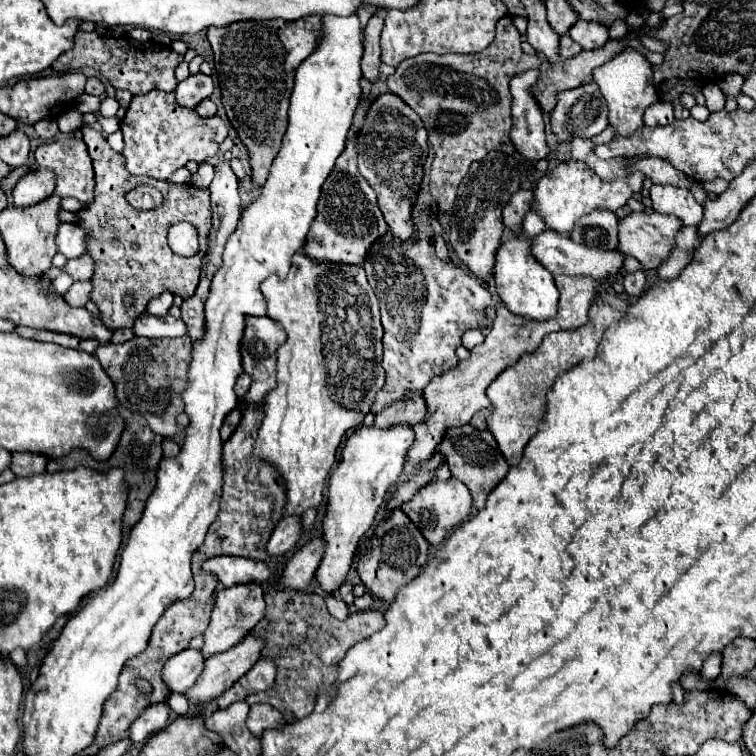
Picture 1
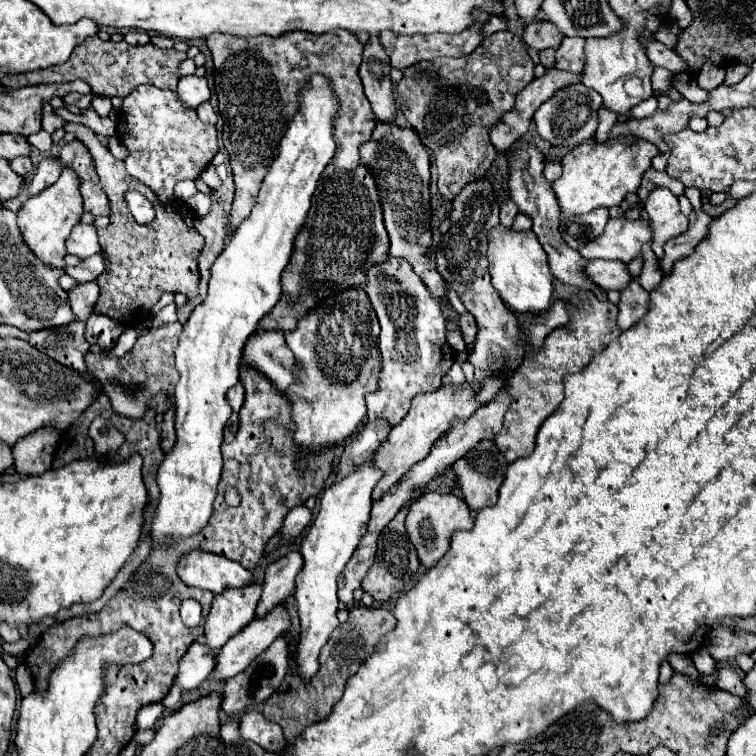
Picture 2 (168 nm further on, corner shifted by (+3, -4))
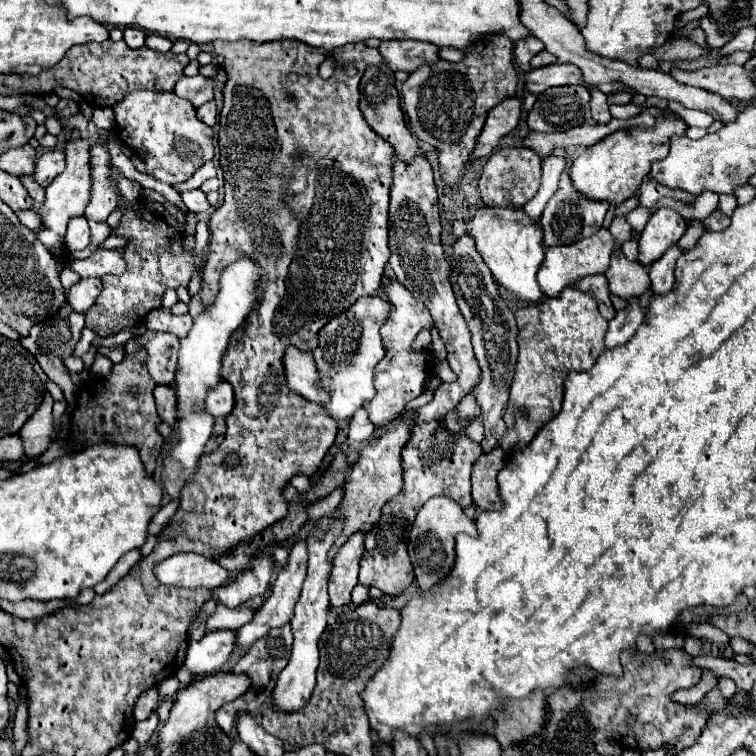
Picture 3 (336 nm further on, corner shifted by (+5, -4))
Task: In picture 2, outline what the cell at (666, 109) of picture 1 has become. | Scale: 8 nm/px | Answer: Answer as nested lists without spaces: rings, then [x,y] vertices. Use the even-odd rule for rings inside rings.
[[[651,96],[649,100],[645,100],[645,102],[631,108],[631,116],[637,118],[637,120],[649,118],[649,116],[653,116],[653,112],[657,112],[657,98],[655,96]]]

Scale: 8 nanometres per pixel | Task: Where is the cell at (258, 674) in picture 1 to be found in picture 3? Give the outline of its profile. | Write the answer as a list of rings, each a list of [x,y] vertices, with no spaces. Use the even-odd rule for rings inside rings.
[[[285,624],[285,626],[281,626],[281,628],[273,628],[271,632],[267,632],[267,636],[259,638],[259,640],[249,648],[249,652],[247,652],[245,656],[241,656],[241,660],[239,660],[237,666],[235,666],[235,672],[237,672],[237,674],[239,674],[239,672],[247,672],[247,674],[251,676],[253,684],[251,684],[251,688],[249,688],[241,698],[237,698],[237,700],[231,702],[231,704],[221,706],[221,708],[215,712],[215,722],[219,724],[219,728],[221,728],[225,734],[231,732],[231,728],[233,728],[235,718],[237,718],[239,712],[255,712],[255,710],[271,696],[271,690],[273,690],[275,682],[277,682],[279,672],[281,672],[281,670],[287,666],[287,662],[289,662],[291,642],[293,642],[291,626]]]

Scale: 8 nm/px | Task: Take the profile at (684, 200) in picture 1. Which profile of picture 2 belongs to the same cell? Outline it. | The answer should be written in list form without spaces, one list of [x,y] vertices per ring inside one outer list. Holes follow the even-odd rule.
[[[661,186],[649,192],[649,198],[645,200],[645,210],[651,218],[653,232],[655,232],[653,252],[661,260],[664,256],[663,244],[675,236],[681,236],[687,230],[689,220],[681,212],[677,196],[669,188],[661,188]]]

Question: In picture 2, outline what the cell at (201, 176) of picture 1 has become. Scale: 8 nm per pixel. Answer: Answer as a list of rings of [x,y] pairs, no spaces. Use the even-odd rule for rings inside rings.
[[[195,192],[195,194],[187,200],[187,204],[189,204],[189,208],[197,214],[197,217],[203,217],[209,212],[209,208],[211,208],[211,196],[205,194],[205,192]]]

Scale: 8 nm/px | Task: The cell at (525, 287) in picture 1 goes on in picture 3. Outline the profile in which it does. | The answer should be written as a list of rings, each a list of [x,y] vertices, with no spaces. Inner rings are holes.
[[[483,206],[469,222],[467,234],[475,240],[475,248],[481,254],[483,262],[489,266],[497,284],[513,292],[521,302],[539,302],[543,298],[541,288],[537,286],[537,270],[545,254],[543,230],[533,222],[521,224],[517,220],[531,220],[531,218],[523,212],[523,208]]]

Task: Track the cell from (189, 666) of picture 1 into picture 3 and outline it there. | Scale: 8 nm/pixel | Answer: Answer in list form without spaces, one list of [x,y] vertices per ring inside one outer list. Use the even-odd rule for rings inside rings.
[[[215,630],[207,632],[199,642],[191,640],[185,656],[185,666],[197,676],[217,672],[233,652],[235,636],[237,632],[233,630]]]

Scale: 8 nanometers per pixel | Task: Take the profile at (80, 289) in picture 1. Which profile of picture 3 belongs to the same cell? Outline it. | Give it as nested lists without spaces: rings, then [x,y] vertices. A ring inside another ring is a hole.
[[[81,278],[77,284],[73,284],[67,290],[67,302],[77,312],[85,312],[87,308],[91,308],[95,304],[99,294],[101,294],[101,280],[99,278]]]

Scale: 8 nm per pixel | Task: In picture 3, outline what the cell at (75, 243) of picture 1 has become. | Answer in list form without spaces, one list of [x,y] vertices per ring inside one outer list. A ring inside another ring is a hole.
[[[85,216],[71,218],[67,224],[67,234],[65,234],[65,244],[71,252],[83,250],[89,244],[89,224]]]

